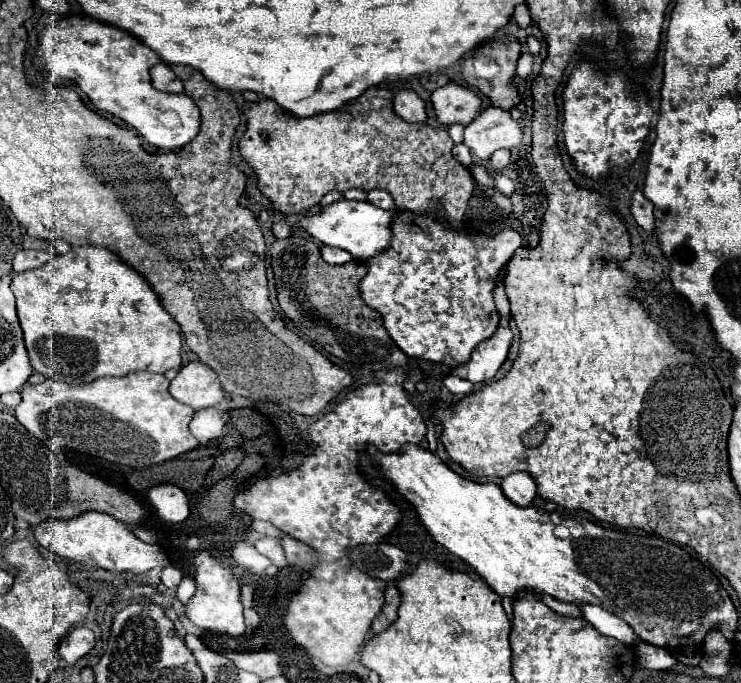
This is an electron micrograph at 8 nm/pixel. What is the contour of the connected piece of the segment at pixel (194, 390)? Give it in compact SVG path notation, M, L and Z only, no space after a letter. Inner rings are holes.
M189 362L171 380L169 392L175 400L191 406L193 410L217 406L223 398L223 386L217 374L203 362Z

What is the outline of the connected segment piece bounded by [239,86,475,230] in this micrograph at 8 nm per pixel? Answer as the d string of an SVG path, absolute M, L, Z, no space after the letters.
M373 86L355 102L349 102L349 112L333 110L309 118L299 118L283 112L273 100L267 98L245 102L243 112L247 118L247 128L239 140L239 154L255 170L259 190L273 202L279 212L287 216L309 212L331 190L345 192L349 188L359 188L369 192L373 188L379 188L387 190L393 196L397 210L429 214L441 208L451 228L465 230L463 216L475 184L469 170L451 154L453 142L447 130L433 128L425 122L403 122L403 118L399 118L391 106L393 92L381 86Z

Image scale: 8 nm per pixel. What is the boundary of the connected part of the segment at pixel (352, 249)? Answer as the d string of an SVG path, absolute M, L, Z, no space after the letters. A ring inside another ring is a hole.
M339 200L339 202L325 206L315 216L303 216L301 228L305 232L309 232L321 244L343 248L355 260L369 260L375 254L381 254L385 250L385 246L391 246L391 220L393 218L395 218L393 212L381 210L369 202Z

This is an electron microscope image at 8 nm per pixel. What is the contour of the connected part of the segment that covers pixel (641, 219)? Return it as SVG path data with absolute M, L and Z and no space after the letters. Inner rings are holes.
M641 190L633 192L631 196L631 214L635 218L635 222L647 230L647 232L653 232L655 228L655 216L653 216L653 204L643 196Z

